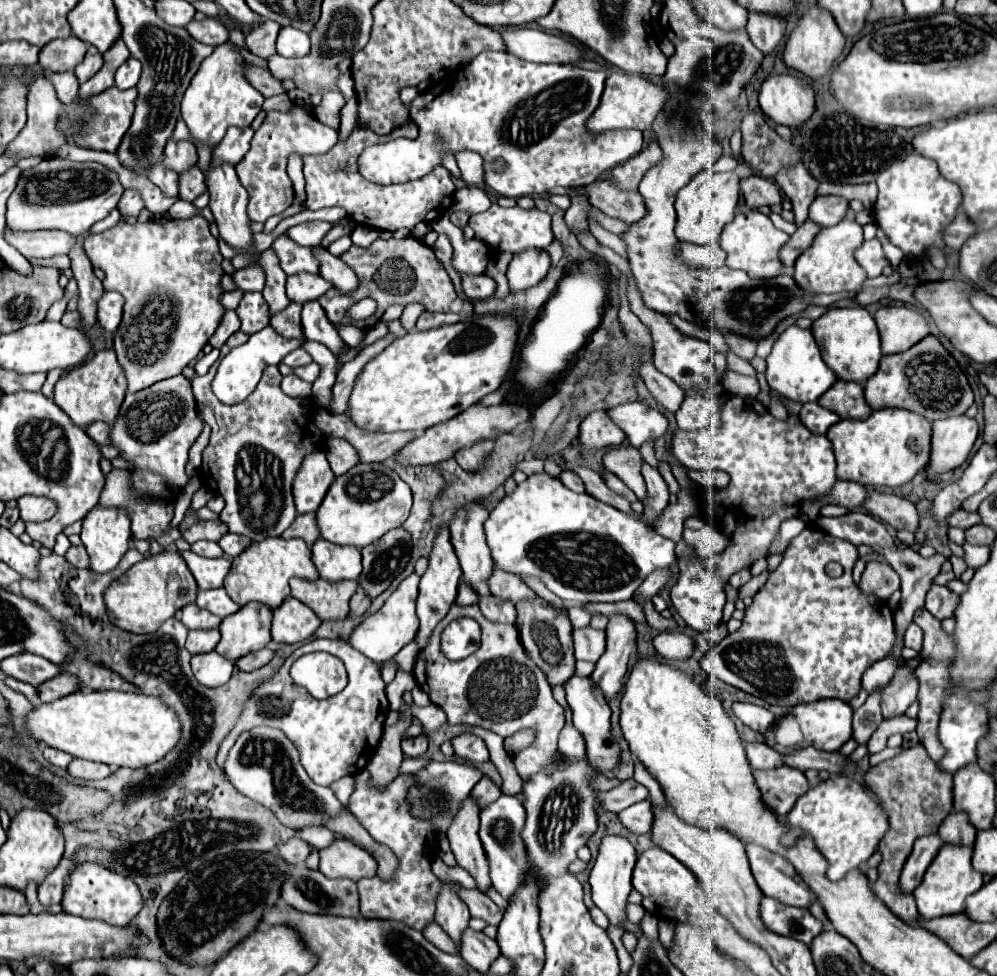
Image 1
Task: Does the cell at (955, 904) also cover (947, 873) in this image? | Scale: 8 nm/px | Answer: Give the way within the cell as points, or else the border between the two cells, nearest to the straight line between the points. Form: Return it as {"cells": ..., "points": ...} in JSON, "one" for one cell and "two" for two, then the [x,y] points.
{"cells":"one","points":[[949,903],[953,891]]}

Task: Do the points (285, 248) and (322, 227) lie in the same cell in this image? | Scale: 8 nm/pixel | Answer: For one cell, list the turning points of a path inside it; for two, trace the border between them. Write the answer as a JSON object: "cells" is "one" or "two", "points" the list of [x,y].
{"cells":"two","points":[[285,233],[292,240],[294,240],[294,242],[297,242],[302,246],[311,246],[316,248]]}

